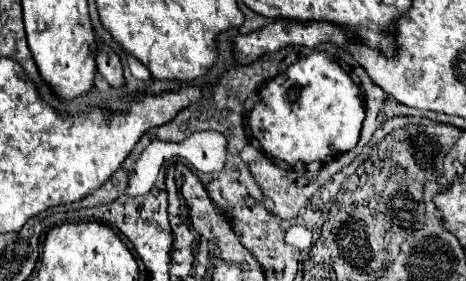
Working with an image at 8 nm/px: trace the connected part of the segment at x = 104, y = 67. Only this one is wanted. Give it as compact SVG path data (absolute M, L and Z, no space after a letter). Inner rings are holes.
M102 46L102 48L98 48L96 60L98 60L98 72L104 76L104 80L108 80L108 84L112 88L122 90L126 80L124 80L120 58L108 46Z

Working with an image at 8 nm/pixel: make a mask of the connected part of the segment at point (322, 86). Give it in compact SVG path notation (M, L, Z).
M312 52L310 56L292 64L286 72L272 78L260 90L260 102L250 112L248 124L252 128L252 136L260 142L264 154L274 160L282 160L294 166L298 160L302 162L332 162L340 154L352 150L360 140L360 130L364 122L364 104L360 98L360 86L350 78L336 60L332 60L326 52Z

